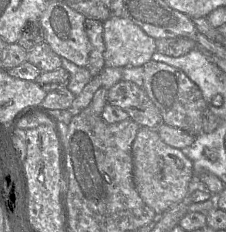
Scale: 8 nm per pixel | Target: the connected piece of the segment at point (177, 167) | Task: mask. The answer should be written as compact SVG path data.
M139 128L132 144L132 168L137 193L156 214L166 211L189 194L193 163L183 151L163 142L157 129Z

